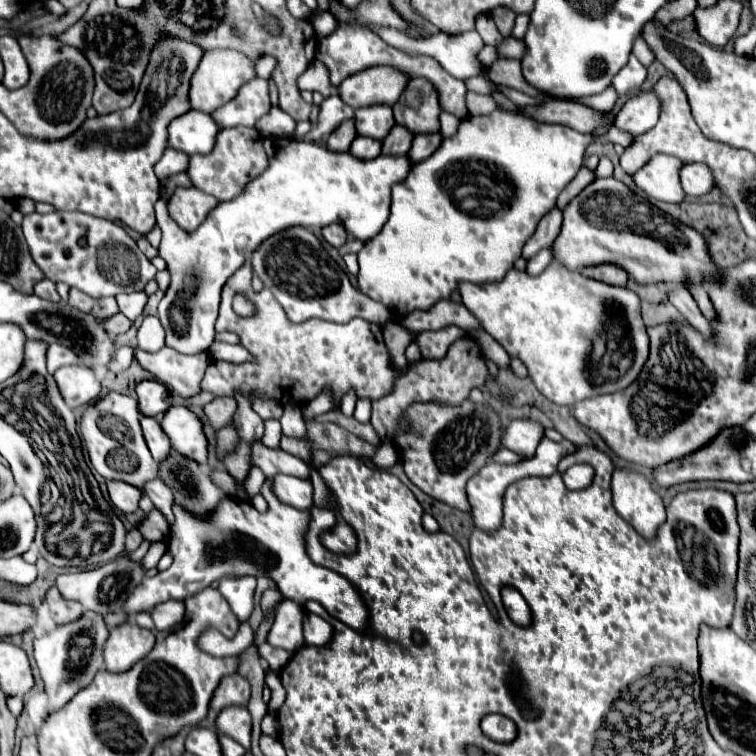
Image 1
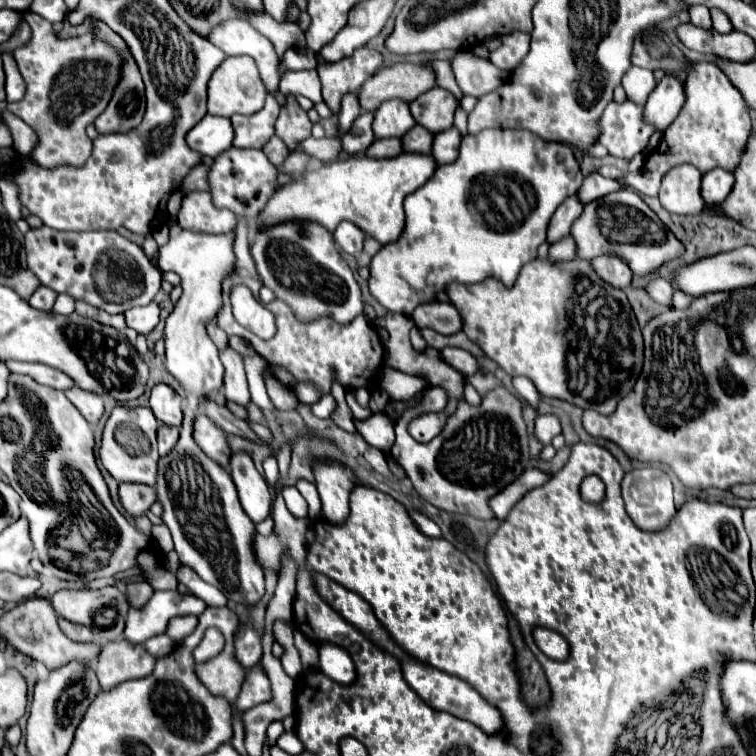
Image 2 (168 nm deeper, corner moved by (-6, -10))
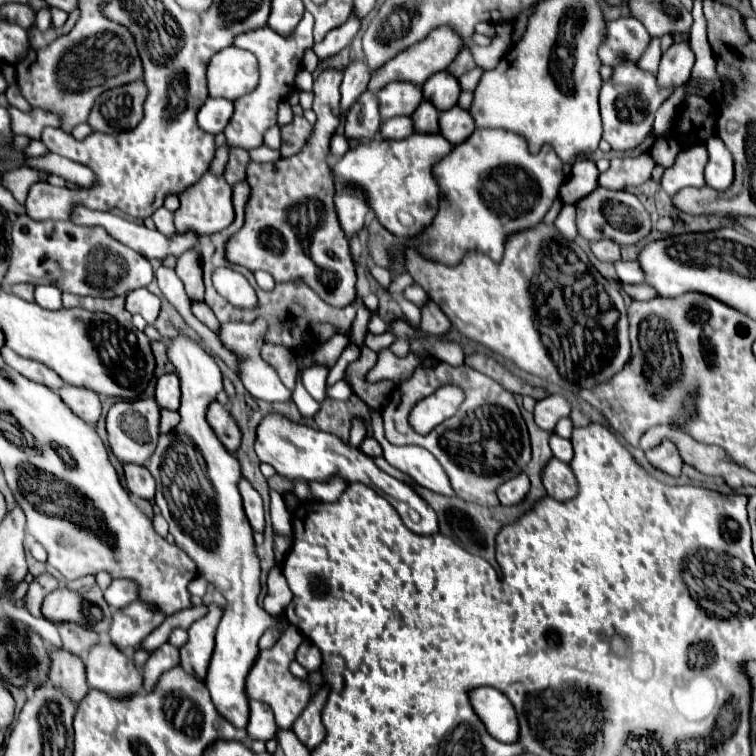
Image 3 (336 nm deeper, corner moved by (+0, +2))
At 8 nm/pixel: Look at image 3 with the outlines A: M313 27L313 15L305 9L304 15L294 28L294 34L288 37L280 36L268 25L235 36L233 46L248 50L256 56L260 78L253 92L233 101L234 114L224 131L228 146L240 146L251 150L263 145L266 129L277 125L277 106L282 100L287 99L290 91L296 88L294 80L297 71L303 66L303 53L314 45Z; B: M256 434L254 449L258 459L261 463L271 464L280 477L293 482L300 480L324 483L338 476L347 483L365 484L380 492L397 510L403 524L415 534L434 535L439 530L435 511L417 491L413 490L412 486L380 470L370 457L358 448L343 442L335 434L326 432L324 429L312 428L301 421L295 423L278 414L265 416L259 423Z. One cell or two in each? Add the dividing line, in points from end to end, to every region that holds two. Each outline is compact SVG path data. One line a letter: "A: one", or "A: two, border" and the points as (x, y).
A: one
B: one

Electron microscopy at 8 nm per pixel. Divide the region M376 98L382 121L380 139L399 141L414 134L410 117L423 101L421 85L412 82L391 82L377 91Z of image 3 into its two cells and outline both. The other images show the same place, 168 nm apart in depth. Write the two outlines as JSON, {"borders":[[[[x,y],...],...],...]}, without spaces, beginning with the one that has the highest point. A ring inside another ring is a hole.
{"borders":[[[[395,81],[386,84],[376,93],[381,121],[396,117],[411,117],[423,101],[421,85]]],[[[401,116],[387,121],[382,121],[379,131],[379,138],[384,140],[401,140],[414,134],[410,117]]]]}

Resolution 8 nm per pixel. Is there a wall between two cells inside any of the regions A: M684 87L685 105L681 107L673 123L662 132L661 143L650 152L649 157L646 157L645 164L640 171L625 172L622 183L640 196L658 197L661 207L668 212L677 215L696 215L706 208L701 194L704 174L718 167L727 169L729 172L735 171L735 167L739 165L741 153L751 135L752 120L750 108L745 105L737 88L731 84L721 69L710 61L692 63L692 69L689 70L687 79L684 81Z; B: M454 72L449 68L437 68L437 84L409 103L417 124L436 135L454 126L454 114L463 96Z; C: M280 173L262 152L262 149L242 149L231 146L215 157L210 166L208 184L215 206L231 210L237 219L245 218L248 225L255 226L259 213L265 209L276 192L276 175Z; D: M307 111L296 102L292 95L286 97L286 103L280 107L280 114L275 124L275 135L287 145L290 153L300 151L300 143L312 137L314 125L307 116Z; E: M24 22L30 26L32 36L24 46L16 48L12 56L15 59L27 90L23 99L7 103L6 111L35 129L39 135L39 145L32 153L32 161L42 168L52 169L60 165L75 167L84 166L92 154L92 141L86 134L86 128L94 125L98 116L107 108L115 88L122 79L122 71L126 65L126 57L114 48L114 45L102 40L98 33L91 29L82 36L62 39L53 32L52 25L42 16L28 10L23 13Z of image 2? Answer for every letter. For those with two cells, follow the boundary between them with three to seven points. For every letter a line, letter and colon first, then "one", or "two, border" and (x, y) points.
A: two, border (703, 175), (694, 165), (689, 163), (676, 164), (661, 179), (658, 196)
B: two, border (436, 85), (446, 89), (458, 101)
C: one
D: one
E: one

